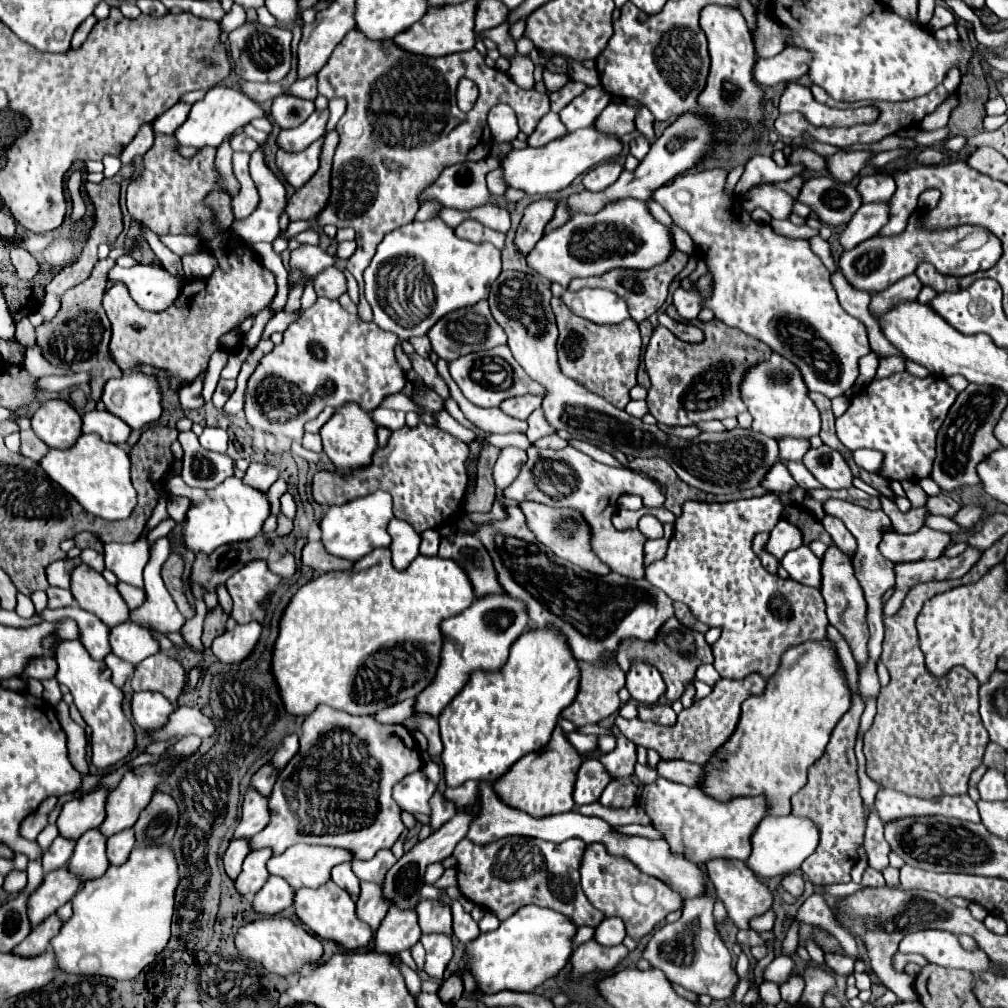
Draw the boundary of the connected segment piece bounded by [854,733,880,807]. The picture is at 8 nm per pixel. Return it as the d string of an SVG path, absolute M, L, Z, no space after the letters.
M858 733L856 737L855 744L855 755L858 762L858 779L860 779L860 793L862 793L862 799L864 799L864 803L866 805L870 805L872 807L872 803L874 803L874 795L878 793L878 785L866 775L866 758L863 753L863 738Z

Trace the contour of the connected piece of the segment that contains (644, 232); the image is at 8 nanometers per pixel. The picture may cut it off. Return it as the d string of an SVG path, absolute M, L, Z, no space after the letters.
M622 199L608 203L596 215L574 215L560 229L544 235L528 253L528 265L562 287L576 277L594 277L616 267L648 269L662 263L672 251L668 227L658 223L644 201Z

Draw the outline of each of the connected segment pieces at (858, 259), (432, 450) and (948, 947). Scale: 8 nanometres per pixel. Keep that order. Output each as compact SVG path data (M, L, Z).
M916 209L910 215L908 225L902 233L890 237L874 235L872 239L856 245L852 251L844 251L838 261L838 267L850 281L850 285L854 285L856 289L864 289L868 293L878 293L888 289L898 279L912 275L920 263L934 265L936 271L940 271L942 275L964 277L994 267L1002 257L1000 239L996 239L996 235L986 231L984 227L960 225L950 229L928 229L922 223L924 215L926 211Z
M418 423L414 429L402 427L390 435L390 443L378 449L374 461L364 471L354 471L348 477L320 471L314 477L312 495L320 505L342 505L352 499L370 495L378 489L386 491L394 499L394 517L410 523L418 533L436 529L436 525L454 523L462 513L462 499L468 483L464 459L468 457L468 445L454 435Z
M924 929L918 933L908 933L900 941L900 953L920 953L930 963L952 967L952 969L966 969L966 971L988 971L990 959L980 951L966 951L958 943L958 937L950 931L940 929Z

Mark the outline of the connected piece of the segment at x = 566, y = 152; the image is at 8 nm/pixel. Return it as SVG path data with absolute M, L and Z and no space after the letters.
M588 127L554 139L544 147L524 147L520 151L510 151L502 161L502 169L504 179L510 187L524 189L528 195L548 195L568 187L578 175L600 165L602 161L614 161L616 157L620 157L620 153L622 141L616 135L602 133L596 127Z

